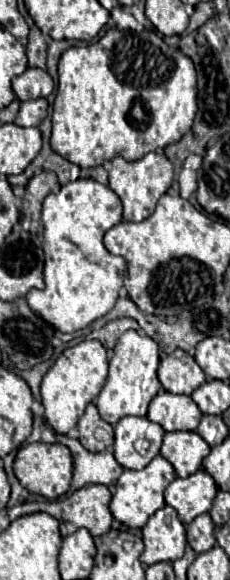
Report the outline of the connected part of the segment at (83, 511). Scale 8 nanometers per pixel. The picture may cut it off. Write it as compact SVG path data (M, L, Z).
M92 484L76 490L62 500L50 500L46 512L60 522L60 534L70 536L78 528L86 528L92 536L102 536L110 530L112 514L108 510L110 490L102 484Z

